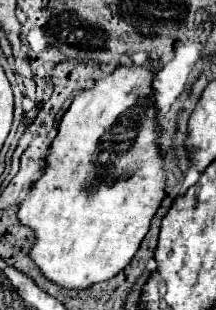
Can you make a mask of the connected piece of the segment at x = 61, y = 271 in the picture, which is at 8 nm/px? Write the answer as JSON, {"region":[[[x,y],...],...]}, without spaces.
{"region":[[[148,60],[148,66],[120,66],[110,76],[98,78],[92,90],[82,90],[74,96],[60,120],[58,136],[48,150],[44,174],[32,184],[20,204],[20,224],[36,234],[28,256],[46,280],[62,288],[84,290],[124,270],[134,258],[164,198],[164,160],[158,148],[160,130],[154,120],[154,106],[150,104],[152,64],[154,60]]]}

